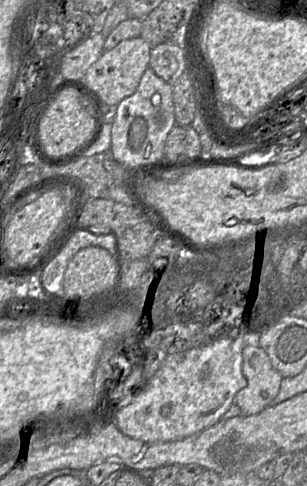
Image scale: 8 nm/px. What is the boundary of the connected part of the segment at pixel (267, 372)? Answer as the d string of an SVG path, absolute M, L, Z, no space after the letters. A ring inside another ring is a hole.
M259 345L243 348L242 373L247 384L236 393L233 403L241 409L241 415L258 414L277 396L283 377Z

